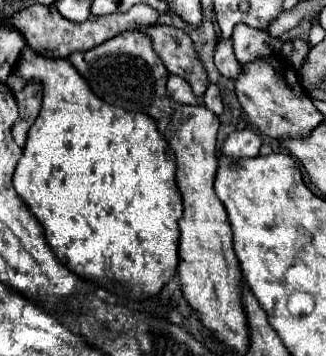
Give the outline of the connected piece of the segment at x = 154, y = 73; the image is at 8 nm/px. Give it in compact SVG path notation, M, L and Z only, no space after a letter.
M125 31L89 51L73 53L67 57L89 87L109 105L123 107L127 111L139 111L155 121L171 117L171 99L167 97L167 77L161 57L155 53L151 39L141 31Z

